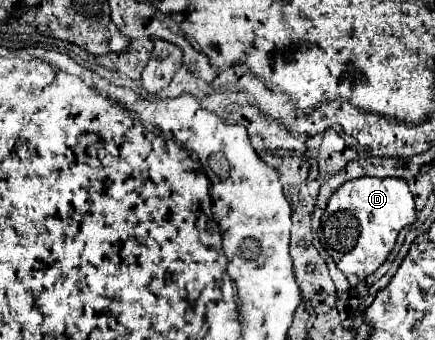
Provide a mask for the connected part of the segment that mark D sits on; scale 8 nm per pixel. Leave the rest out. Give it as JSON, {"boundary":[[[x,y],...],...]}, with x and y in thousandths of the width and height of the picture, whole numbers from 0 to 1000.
{"boundary":[[[828,521],[791,538],[754,591],[740,644],[736,715],[768,762],[772,785],[795,809],[805,844],[860,803],[901,738],[924,668],[956,650],[947,568],[929,526]]]}

